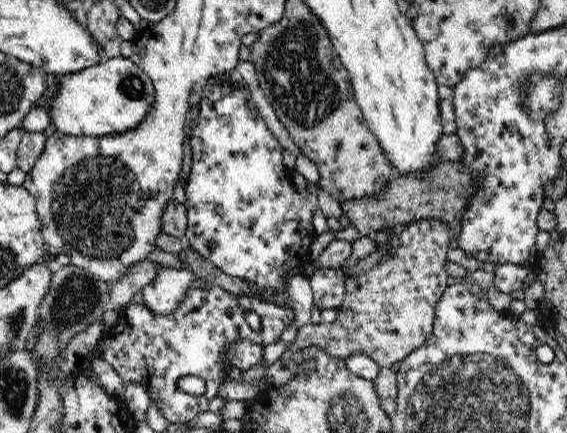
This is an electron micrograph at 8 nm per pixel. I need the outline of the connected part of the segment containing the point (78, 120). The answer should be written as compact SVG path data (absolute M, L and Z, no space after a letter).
M121 55L59 78L60 90L45 106L49 106L51 125L64 135L102 137L129 132L143 123L155 99L151 79Z

